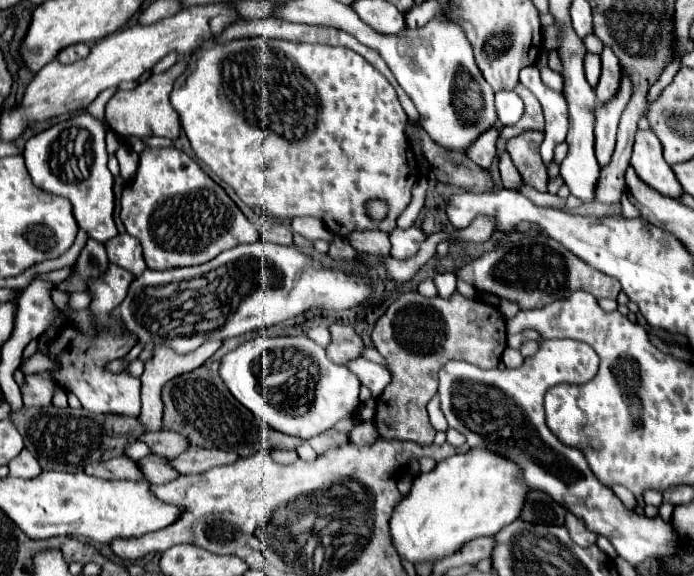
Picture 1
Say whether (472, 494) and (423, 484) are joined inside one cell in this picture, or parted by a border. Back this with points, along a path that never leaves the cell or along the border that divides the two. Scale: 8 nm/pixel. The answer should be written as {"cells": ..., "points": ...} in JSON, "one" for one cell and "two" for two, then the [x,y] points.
{"cells":"one","points":[[455,496]]}

